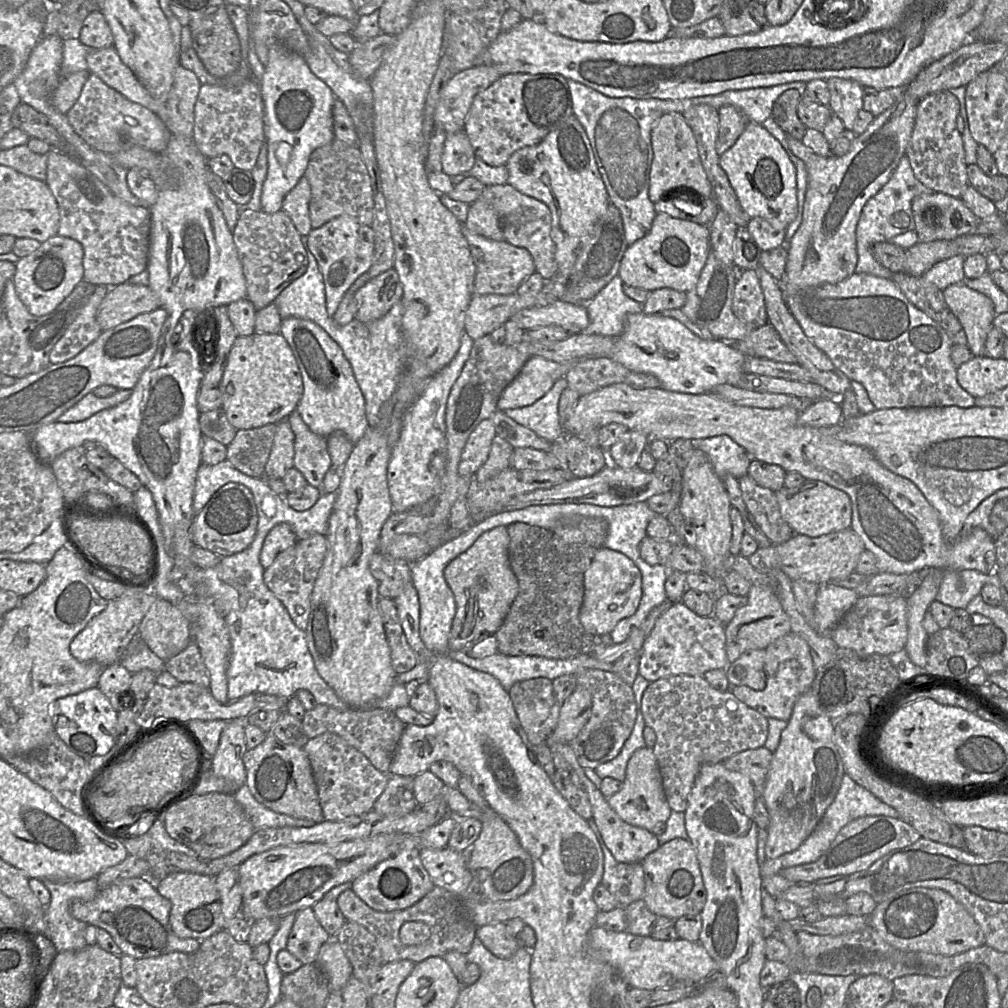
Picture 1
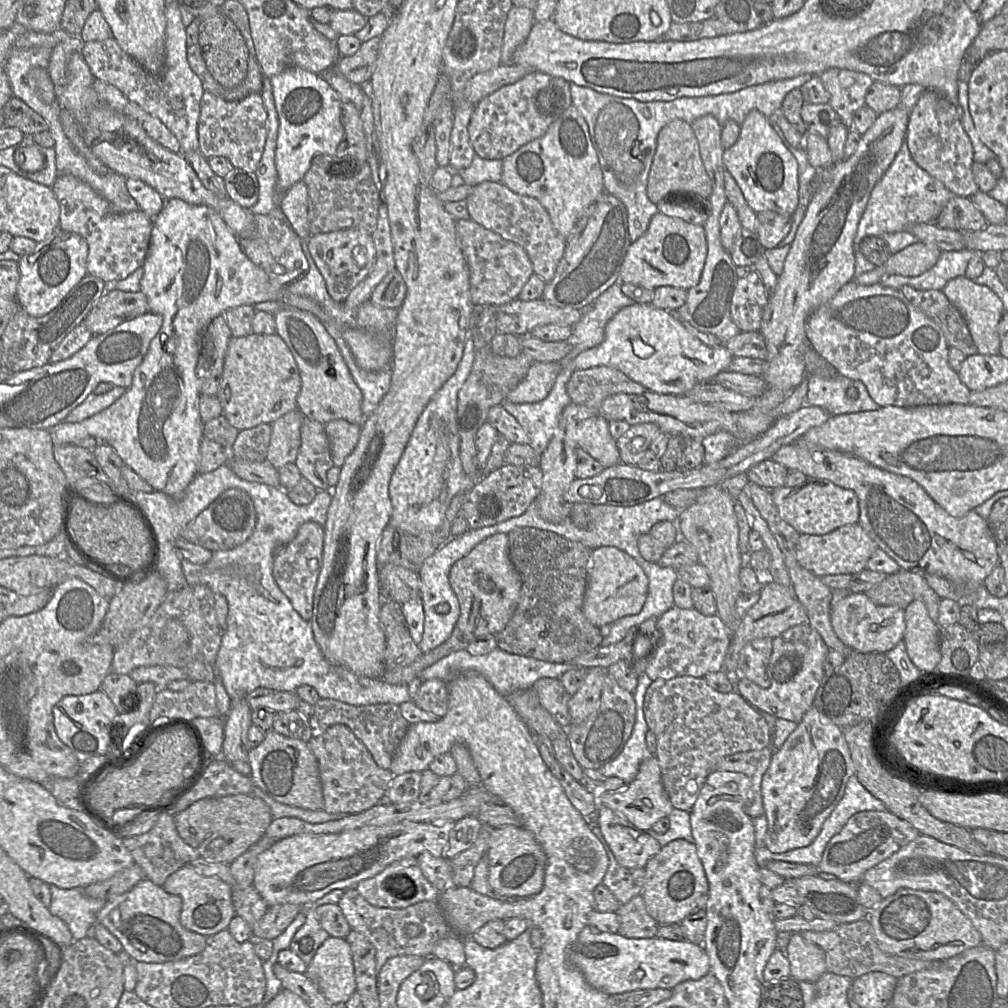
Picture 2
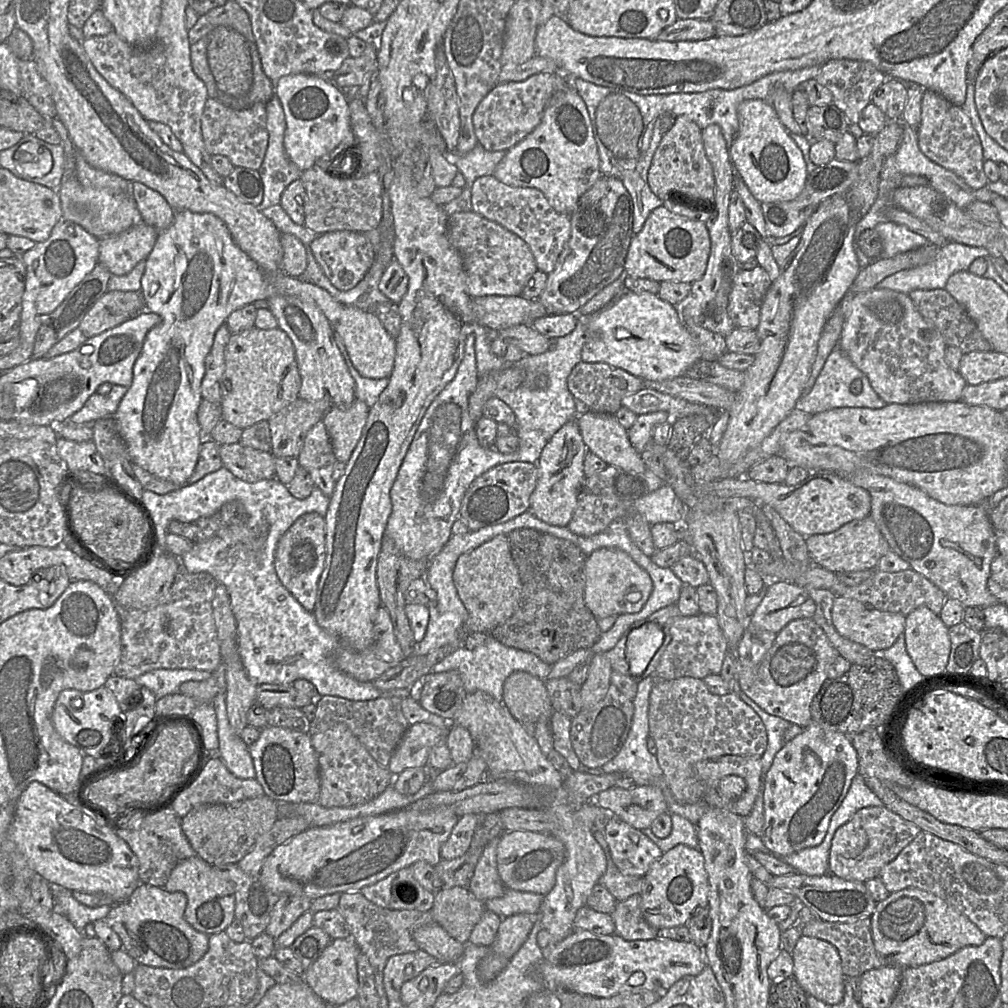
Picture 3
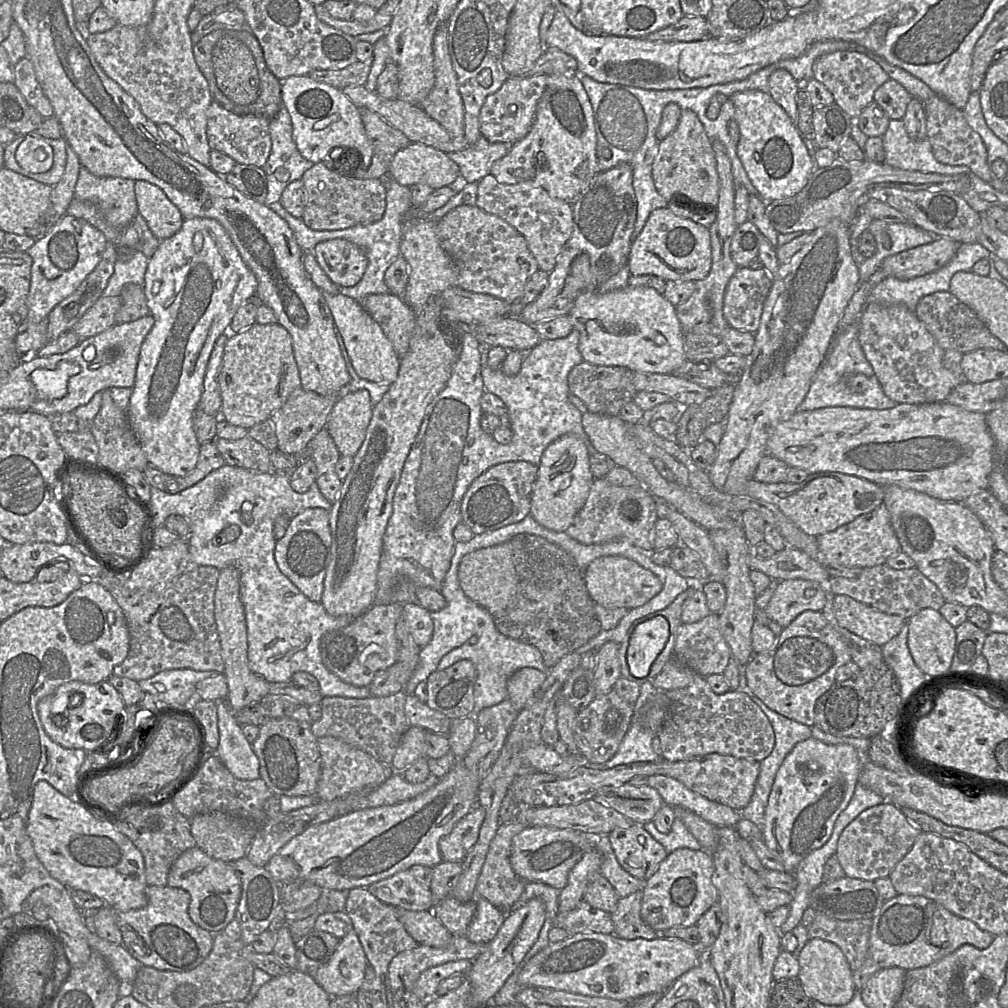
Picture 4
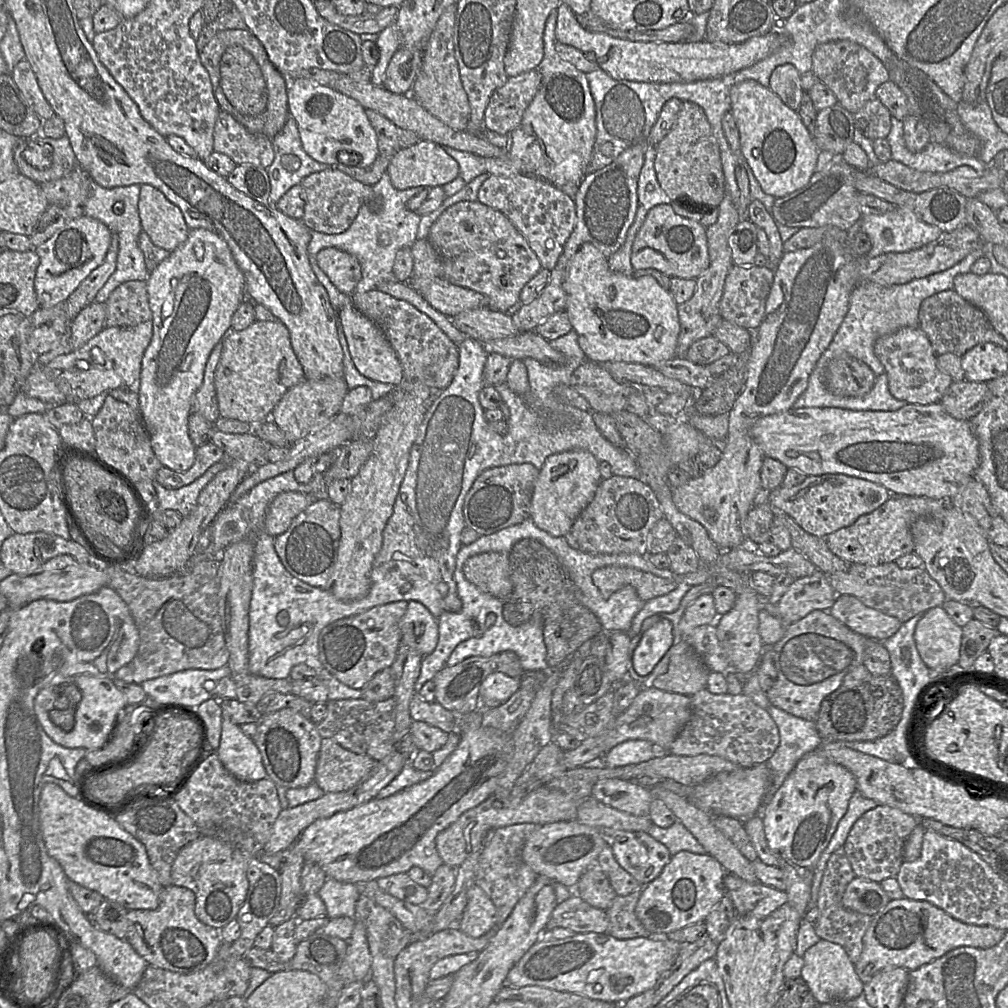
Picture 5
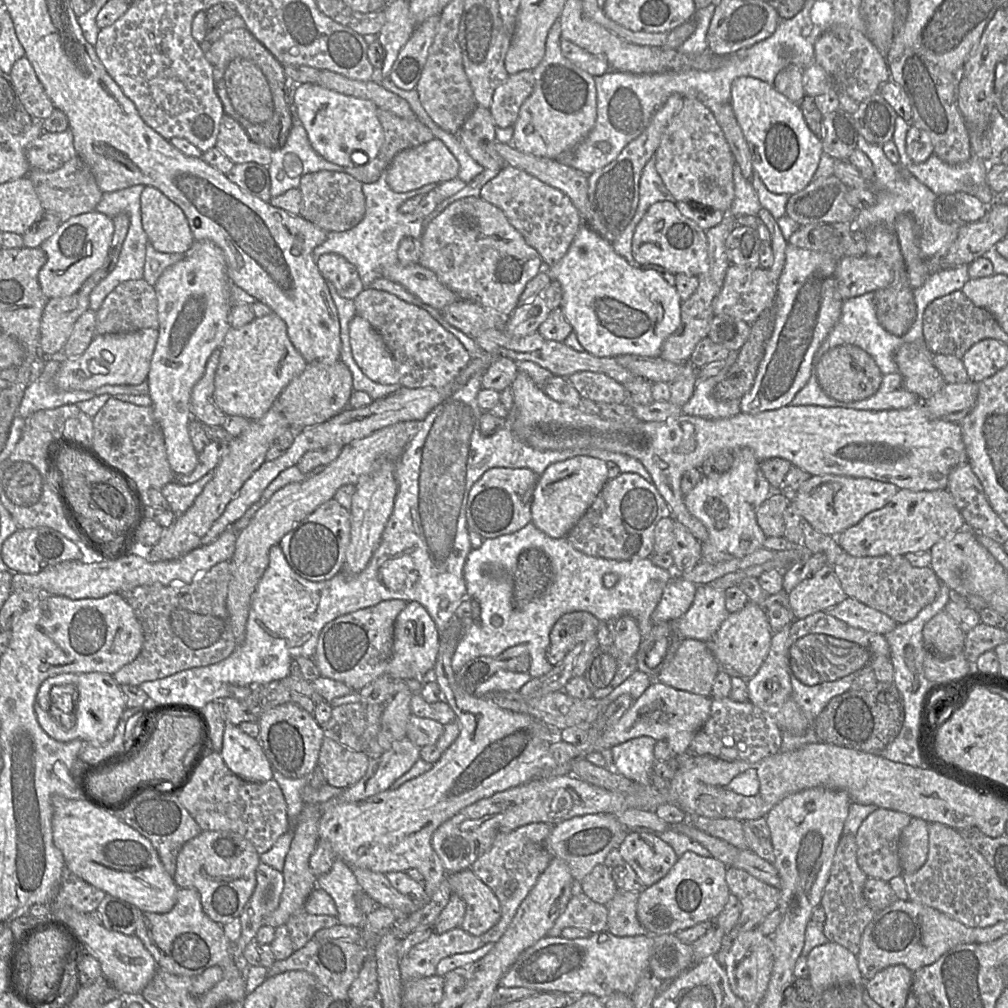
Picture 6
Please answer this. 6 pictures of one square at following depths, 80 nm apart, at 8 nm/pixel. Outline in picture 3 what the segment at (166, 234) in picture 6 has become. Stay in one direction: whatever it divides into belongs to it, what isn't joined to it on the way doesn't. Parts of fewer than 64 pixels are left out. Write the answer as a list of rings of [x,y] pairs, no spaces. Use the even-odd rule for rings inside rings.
[[[131,182],[130,188],[146,224],[155,228],[157,232],[161,232],[173,223],[176,211],[158,191],[141,182]]]

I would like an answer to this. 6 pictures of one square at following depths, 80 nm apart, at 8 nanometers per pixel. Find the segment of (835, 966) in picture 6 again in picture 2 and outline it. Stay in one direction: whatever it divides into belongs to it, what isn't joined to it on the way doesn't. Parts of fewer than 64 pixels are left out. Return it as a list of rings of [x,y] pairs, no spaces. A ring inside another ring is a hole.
[[[800,933],[791,934],[785,953],[790,963],[790,977],[797,982],[816,982],[827,972],[823,949],[805,940]]]

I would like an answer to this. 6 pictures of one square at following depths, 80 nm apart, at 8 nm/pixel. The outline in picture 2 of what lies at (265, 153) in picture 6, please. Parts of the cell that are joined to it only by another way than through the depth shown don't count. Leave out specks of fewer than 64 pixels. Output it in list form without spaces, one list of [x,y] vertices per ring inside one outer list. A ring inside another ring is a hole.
[[[204,91],[197,126],[201,153],[207,159],[223,156],[229,159],[234,168],[256,171],[266,141],[266,119],[260,93],[252,93],[240,101],[226,101]]]

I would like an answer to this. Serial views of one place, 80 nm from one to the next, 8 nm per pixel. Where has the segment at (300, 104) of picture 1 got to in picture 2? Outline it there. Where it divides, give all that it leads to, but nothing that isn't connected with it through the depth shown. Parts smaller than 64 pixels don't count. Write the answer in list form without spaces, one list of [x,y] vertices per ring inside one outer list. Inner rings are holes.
[[[290,67],[270,78],[275,107],[279,119],[279,129],[275,150],[275,166],[277,181],[278,207],[283,194],[296,182],[301,181],[312,165],[312,159],[318,155],[334,155],[346,147],[345,132],[341,122],[341,104],[339,94],[324,80],[322,75],[298,68]]]

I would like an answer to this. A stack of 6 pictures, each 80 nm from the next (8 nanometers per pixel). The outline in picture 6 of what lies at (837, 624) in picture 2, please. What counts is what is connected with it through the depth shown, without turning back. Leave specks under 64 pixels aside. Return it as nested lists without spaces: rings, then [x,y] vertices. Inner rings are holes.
[[[847,597],[842,602],[824,612],[845,622],[851,627],[881,635],[891,632],[897,625],[886,614],[870,608],[851,597]]]

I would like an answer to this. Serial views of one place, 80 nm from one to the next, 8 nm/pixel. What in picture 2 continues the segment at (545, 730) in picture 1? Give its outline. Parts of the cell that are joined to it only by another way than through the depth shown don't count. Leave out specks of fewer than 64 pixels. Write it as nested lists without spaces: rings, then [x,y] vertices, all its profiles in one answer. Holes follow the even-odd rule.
[[[544,677],[535,681],[532,688],[537,692],[541,705],[563,728],[570,725],[568,702],[571,698],[558,678]]]

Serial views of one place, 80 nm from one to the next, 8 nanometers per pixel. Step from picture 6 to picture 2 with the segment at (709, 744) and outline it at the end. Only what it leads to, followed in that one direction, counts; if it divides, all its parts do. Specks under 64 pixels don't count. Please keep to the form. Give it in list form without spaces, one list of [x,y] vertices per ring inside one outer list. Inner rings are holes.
[[[678,676],[653,681],[645,693],[644,714],[648,728],[657,739],[655,756],[665,791],[673,807],[680,810],[690,812],[707,776],[721,758],[771,746],[770,730],[762,715],[738,692],[720,693],[711,688],[704,677]]]

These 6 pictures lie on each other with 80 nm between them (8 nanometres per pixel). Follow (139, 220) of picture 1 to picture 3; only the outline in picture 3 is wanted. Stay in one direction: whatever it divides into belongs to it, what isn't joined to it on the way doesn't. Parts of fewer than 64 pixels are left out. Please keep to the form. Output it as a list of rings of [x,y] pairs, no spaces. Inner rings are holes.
[[[141,222],[119,234],[99,239],[98,262],[112,275],[126,275],[148,257],[158,233],[152,226]]]

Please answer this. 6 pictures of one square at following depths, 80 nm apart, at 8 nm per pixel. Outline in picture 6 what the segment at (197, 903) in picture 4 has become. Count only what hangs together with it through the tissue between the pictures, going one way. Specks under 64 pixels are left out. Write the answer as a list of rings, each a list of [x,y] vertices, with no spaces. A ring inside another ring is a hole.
[[[202,831],[180,849],[173,876],[178,888],[195,889],[200,894],[205,914],[225,925],[239,918],[256,887],[256,869],[260,855],[241,835],[228,831]]]

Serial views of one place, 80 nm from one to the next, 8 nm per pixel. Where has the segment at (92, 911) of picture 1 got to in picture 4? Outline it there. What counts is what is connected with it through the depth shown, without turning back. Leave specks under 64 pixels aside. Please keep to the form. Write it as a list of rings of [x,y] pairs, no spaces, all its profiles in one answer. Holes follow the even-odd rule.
[[[147,886],[145,894],[145,907],[117,914],[122,945],[142,966],[183,972],[200,965],[211,952],[214,934],[197,926],[189,917],[189,893],[181,888]]]

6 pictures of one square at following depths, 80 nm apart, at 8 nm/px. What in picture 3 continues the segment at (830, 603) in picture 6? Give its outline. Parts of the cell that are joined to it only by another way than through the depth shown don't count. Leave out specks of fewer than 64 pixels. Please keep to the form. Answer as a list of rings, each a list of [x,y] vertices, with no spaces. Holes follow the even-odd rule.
[[[768,581],[766,594],[751,614],[749,625],[779,633],[788,623],[812,618],[816,605],[807,591],[788,581]]]

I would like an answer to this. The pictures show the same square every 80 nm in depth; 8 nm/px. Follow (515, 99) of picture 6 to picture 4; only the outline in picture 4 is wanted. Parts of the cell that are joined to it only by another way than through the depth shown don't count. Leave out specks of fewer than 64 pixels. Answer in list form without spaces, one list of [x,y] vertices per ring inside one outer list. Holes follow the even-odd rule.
[[[509,76],[503,85],[489,95],[480,110],[481,136],[491,143],[516,143],[524,138],[533,124],[538,102],[546,88],[549,76]]]

